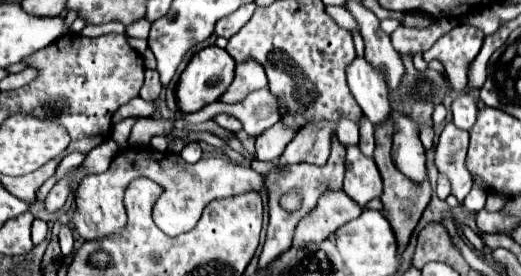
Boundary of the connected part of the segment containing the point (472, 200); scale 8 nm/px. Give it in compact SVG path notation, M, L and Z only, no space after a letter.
M474 177L472 191L470 191L470 193L468 193L468 197L464 199L464 205L468 207L468 211L478 213L480 209L484 209L484 203L486 203L486 193L488 193L488 191L484 191L484 181Z

